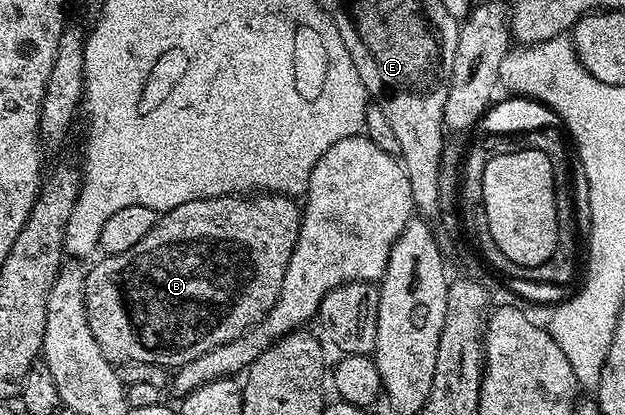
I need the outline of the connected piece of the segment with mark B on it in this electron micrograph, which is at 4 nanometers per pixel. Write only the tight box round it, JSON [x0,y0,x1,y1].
[84,192,302,367]

